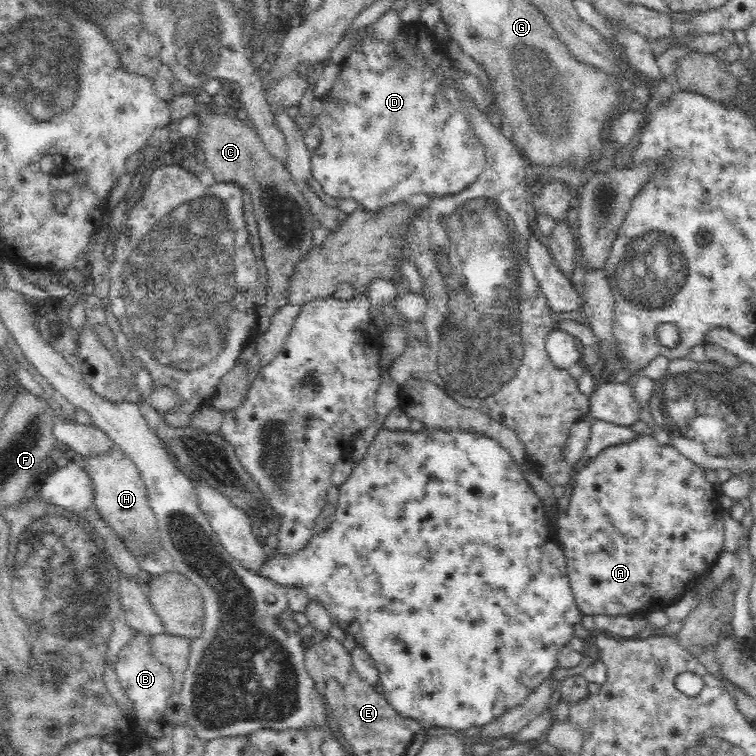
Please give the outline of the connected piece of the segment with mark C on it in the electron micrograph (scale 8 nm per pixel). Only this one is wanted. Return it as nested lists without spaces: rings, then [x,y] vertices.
[[[233,113],[226,116],[217,114],[202,114],[203,124],[199,128],[195,141],[199,143],[203,154],[205,154],[206,165],[212,174],[212,181],[232,182],[243,193],[248,193],[251,200],[251,213],[257,224],[259,241],[261,244],[263,263],[266,269],[266,300],[264,306],[259,305],[257,311],[257,321],[255,328],[260,333],[265,333],[270,328],[270,322],[274,314],[287,304],[286,285],[289,274],[293,271],[294,265],[302,255],[308,252],[313,240],[313,222],[315,219],[312,205],[301,191],[301,187],[294,181],[294,177],[287,170],[285,162],[276,157],[268,147],[266,142],[260,137],[258,130],[248,127],[244,123],[244,116]]]

